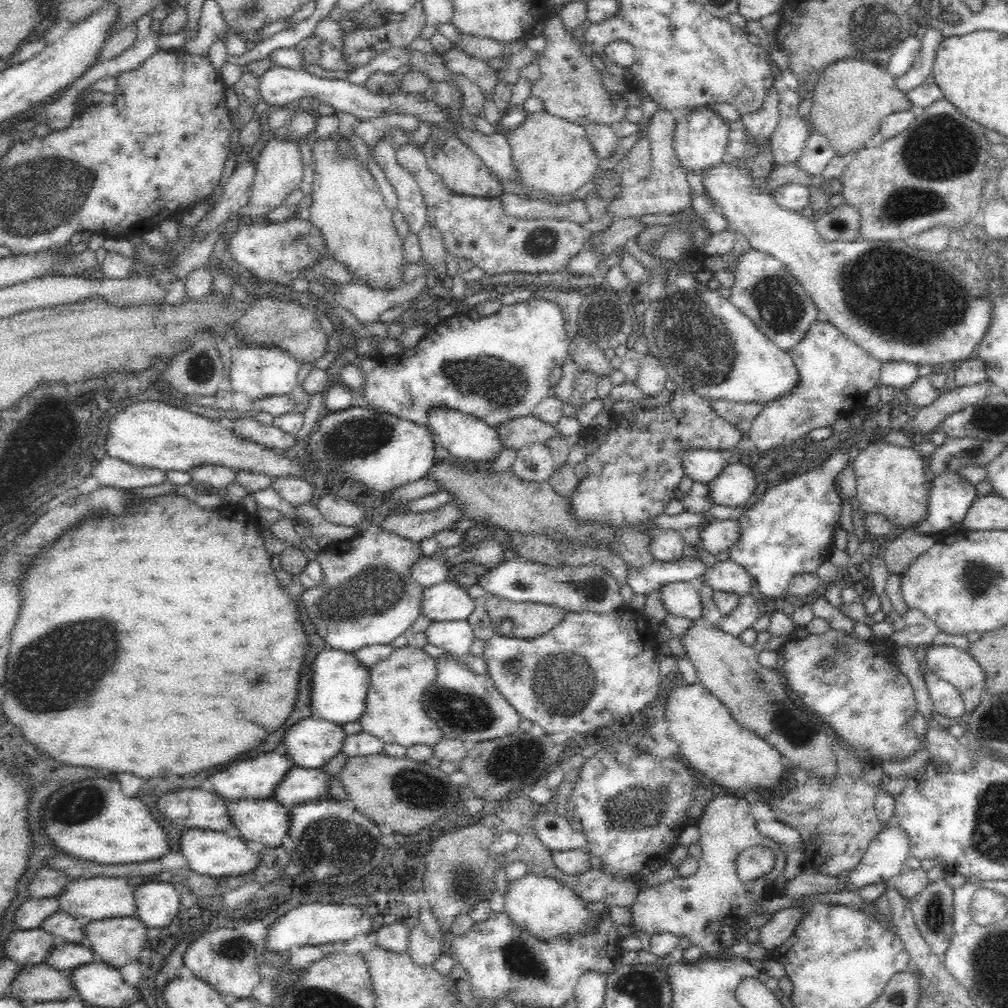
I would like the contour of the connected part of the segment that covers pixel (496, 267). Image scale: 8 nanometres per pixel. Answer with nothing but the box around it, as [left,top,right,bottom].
[397,144,586,276]

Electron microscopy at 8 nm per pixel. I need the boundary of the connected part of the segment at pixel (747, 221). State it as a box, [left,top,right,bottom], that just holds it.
[702,162,993,366]

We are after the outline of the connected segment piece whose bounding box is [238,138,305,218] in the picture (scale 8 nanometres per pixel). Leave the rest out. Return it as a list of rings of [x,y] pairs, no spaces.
[[[274,138],[265,145],[256,159],[256,175],[253,177],[251,196],[248,204],[240,209],[240,216],[266,215],[269,210],[284,205],[285,199],[293,190],[299,189],[303,178],[305,167],[302,164],[300,142],[288,140],[287,138]]]

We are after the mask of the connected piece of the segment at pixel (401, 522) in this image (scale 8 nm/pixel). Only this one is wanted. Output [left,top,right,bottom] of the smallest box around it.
[380,502,462,543]

